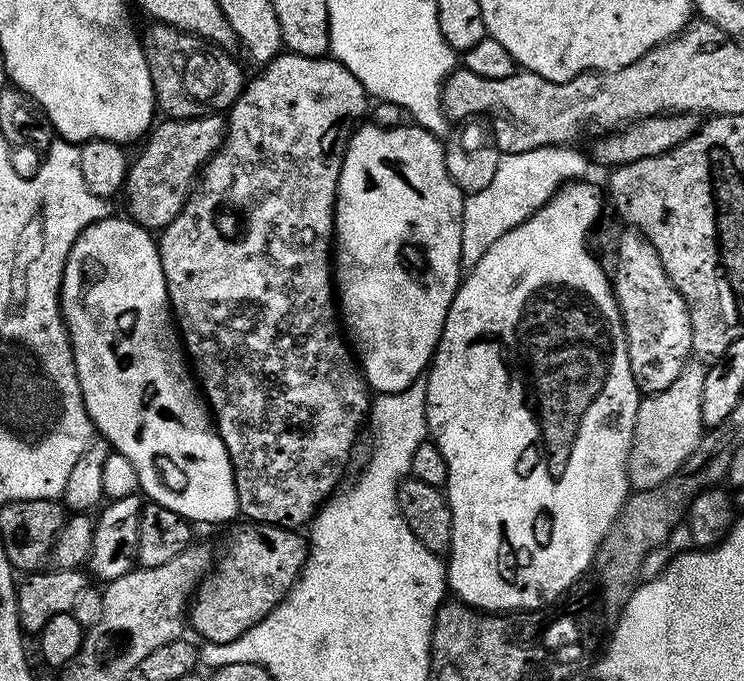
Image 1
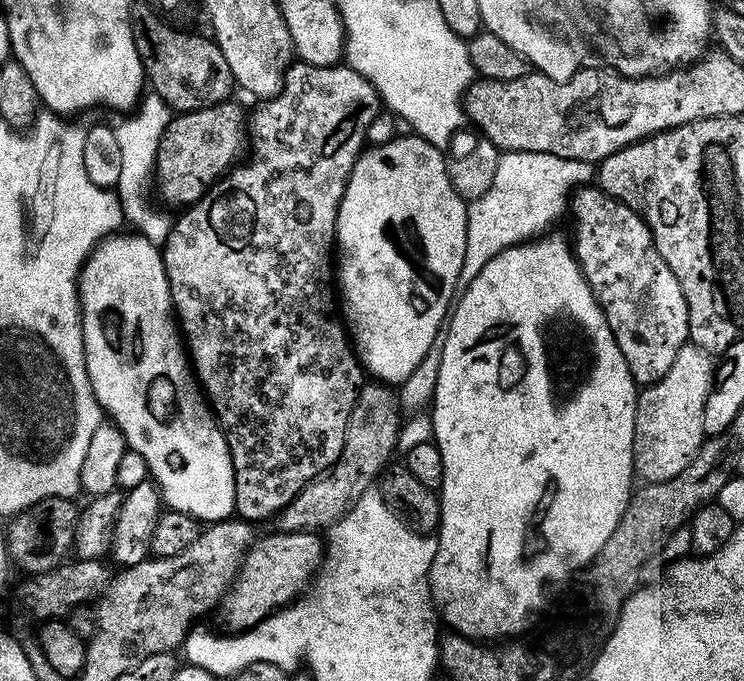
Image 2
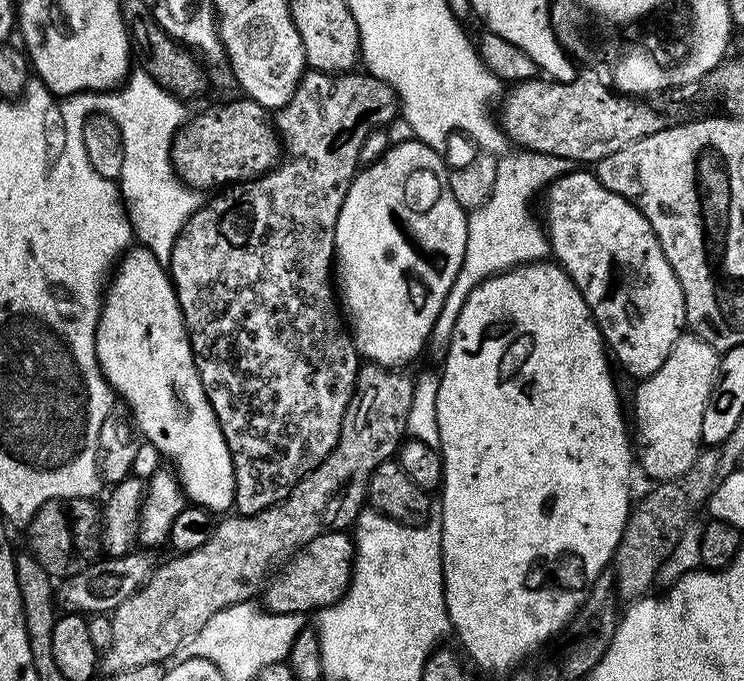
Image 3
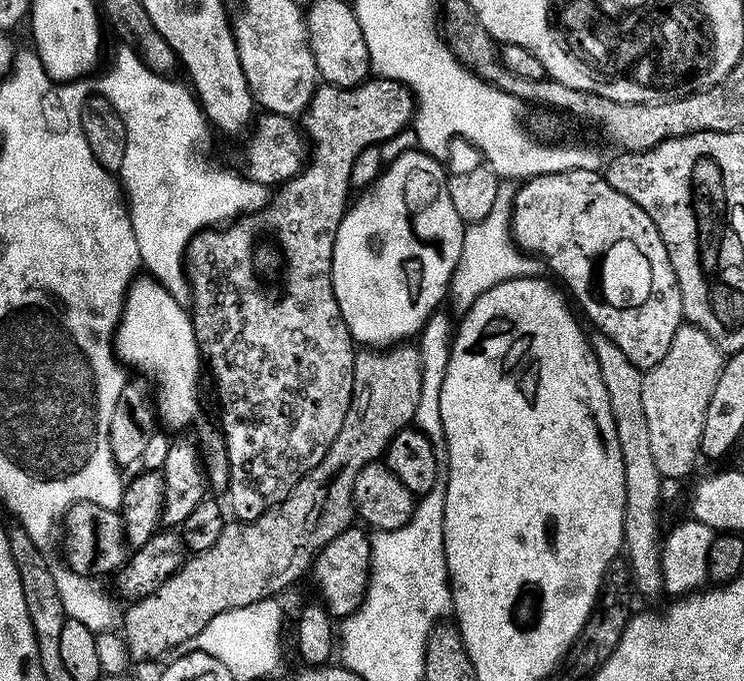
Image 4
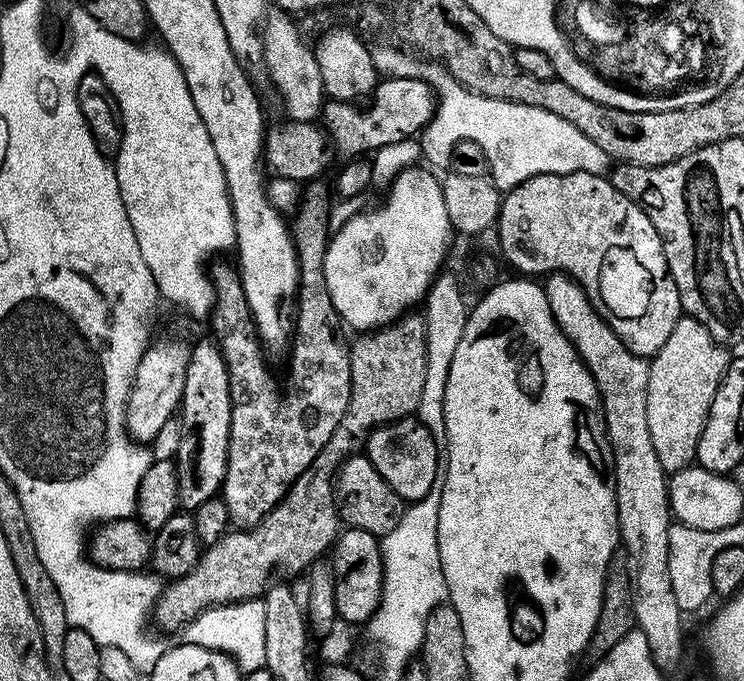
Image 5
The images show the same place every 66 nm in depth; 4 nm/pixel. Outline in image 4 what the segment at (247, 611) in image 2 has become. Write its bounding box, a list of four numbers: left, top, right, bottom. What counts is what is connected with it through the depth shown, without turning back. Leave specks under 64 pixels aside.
[310,526,372,618]

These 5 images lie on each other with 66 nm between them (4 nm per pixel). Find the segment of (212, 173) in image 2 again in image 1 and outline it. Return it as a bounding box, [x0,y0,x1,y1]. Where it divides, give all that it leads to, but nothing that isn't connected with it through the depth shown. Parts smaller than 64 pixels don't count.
[122,115,226,230]

